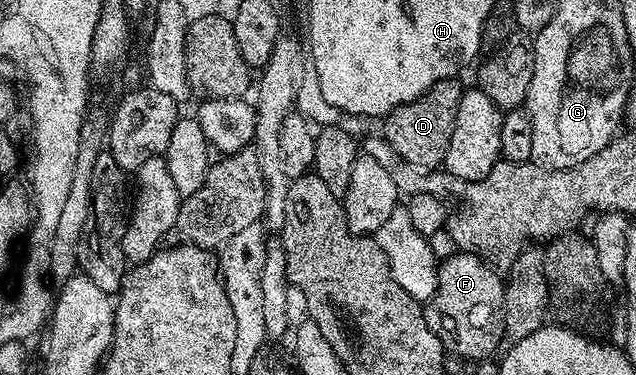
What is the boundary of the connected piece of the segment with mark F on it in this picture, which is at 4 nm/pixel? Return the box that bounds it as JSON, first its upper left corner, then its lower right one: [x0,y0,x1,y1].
[432,252,504,358]

